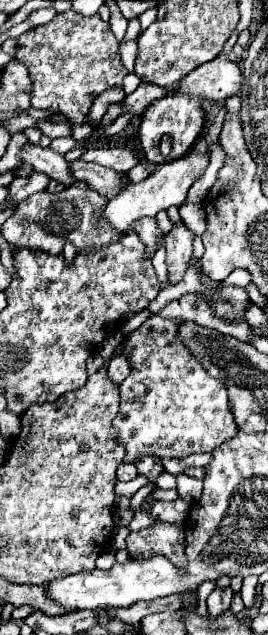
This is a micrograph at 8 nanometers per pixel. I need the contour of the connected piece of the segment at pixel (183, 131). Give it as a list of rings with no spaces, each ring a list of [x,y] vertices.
[[[219,54],[211,62],[205,62],[199,68],[195,68],[177,84],[175,90],[167,92],[167,98],[159,98],[159,102],[153,102],[143,112],[141,124],[139,124],[139,142],[145,152],[145,158],[153,164],[165,162],[165,156],[159,152],[159,142],[161,142],[161,136],[165,134],[173,136],[173,150],[167,160],[177,160],[187,156],[187,152],[191,150],[191,146],[197,142],[197,138],[203,132],[205,104],[227,100],[235,96],[239,90],[241,90],[241,70],[225,54]]]

